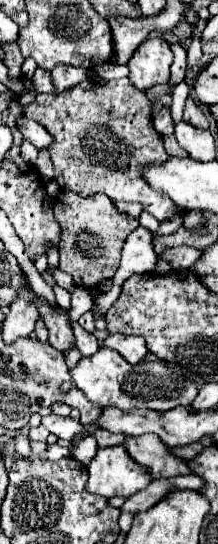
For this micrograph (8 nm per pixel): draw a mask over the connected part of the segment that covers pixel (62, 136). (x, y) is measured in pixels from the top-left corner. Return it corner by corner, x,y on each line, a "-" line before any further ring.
92,75
70,91
52,93
52,95
38,93
32,103
24,105
24,115
38,121
54,137
54,143
50,145
50,155
54,161
54,181
60,185
60,189
70,189
84,197
104,193
116,203
118,201
138,201
158,221
168,221
174,215
182,215
178,205
174,205
166,195
156,193
142,179
144,163
164,161
164,159
168,159
168,155
164,151
162,135
158,135
158,131
154,131
154,125
152,125
152,103
128,79
104,81
96,75

